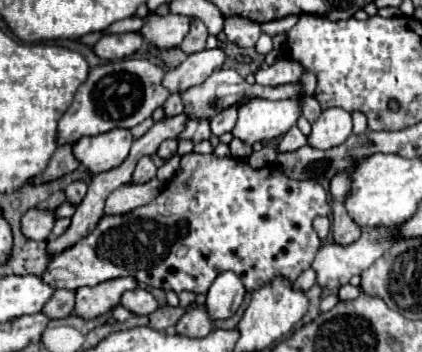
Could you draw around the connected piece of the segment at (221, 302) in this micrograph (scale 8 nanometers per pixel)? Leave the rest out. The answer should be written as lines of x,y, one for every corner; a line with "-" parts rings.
222,272
206,294
206,308
212,318
230,318
242,304
246,288
234,272

